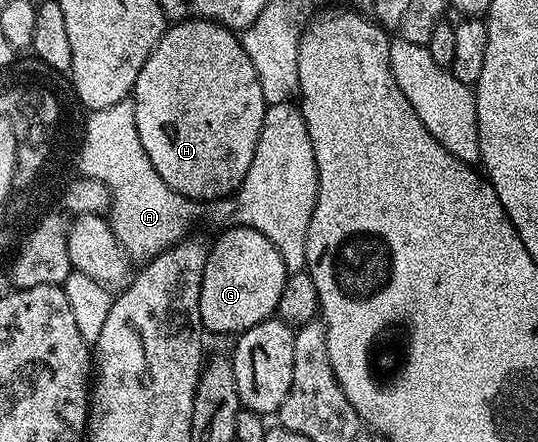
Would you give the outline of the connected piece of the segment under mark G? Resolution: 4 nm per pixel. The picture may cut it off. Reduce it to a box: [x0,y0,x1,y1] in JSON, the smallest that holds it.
[200,226,289,336]

